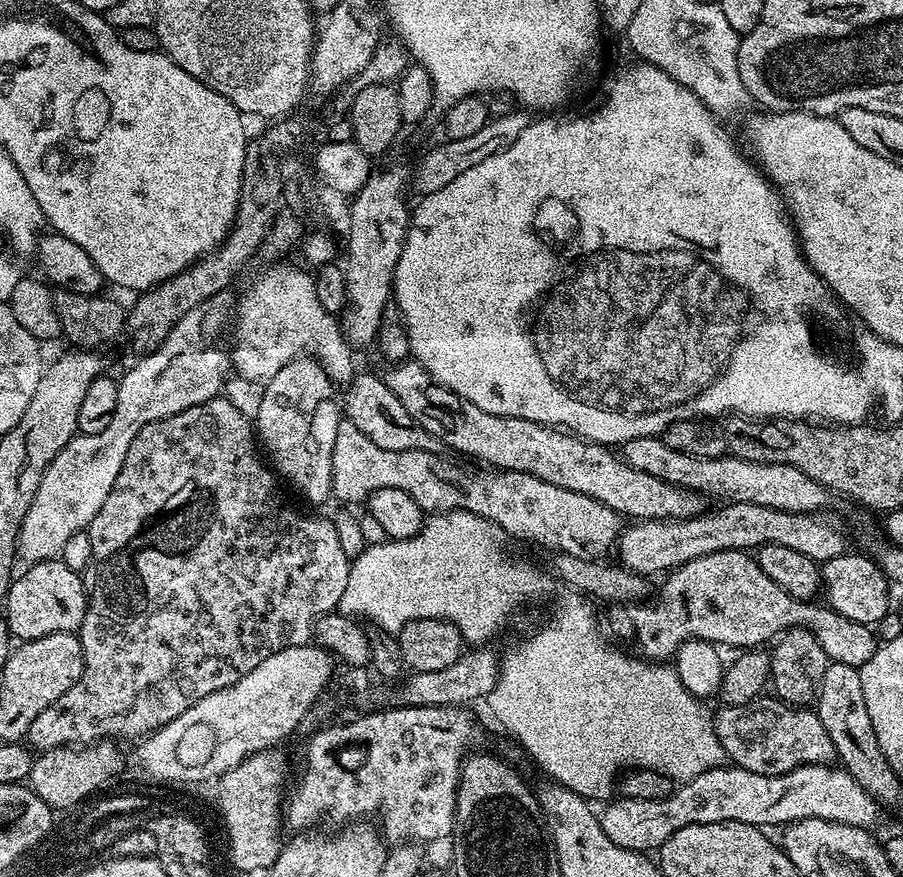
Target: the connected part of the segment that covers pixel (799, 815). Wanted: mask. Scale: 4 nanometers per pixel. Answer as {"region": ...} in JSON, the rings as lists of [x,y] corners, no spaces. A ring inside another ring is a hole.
{"region":[[[807,764],[781,776],[754,774],[745,768],[721,766],[681,783],[662,800],[616,798],[605,803],[603,808],[604,813],[601,811],[598,819],[606,838],[626,850],[645,854],[659,850],[666,838],[682,830],[682,826],[713,824],[723,820],[757,826],[787,826],[813,816],[868,830],[873,827],[871,824],[878,813],[876,801],[866,794],[866,790],[862,790],[862,786],[858,786],[849,772],[827,764]]]}

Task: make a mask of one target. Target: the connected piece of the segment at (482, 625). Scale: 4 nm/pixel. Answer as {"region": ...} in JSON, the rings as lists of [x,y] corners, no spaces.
{"region":[[[442,512],[432,514],[425,519],[423,526],[420,527],[420,533],[409,540],[389,540],[387,544],[373,544],[365,547],[364,551],[356,561],[353,561],[346,582],[346,590],[340,599],[339,611],[344,615],[353,618],[361,618],[365,616],[375,627],[382,629],[383,632],[391,632],[399,634],[406,626],[406,622],[411,620],[421,620],[422,618],[434,618],[435,620],[449,620],[454,626],[458,626],[458,630],[464,635],[465,641],[472,646],[484,646],[492,640],[504,628],[504,623],[511,618],[516,612],[519,604],[524,604],[527,600],[536,600],[548,588],[548,580],[536,568],[531,568],[528,564],[519,564],[516,560],[508,560],[508,556],[504,553],[504,542],[506,535],[501,530],[499,524],[490,522],[486,518],[482,518],[478,514],[470,514],[469,512]]]}

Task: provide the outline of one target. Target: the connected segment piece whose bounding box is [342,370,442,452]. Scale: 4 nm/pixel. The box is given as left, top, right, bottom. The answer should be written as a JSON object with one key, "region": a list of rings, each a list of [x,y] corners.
{"region":[[[357,371],[352,377],[352,383],[347,385],[342,396],[342,412],[370,442],[382,446],[382,450],[426,450],[427,452],[440,452],[442,445],[434,434],[422,430],[414,418],[410,418],[410,410],[398,402],[398,394],[390,390],[390,386],[379,375],[372,372]]]}

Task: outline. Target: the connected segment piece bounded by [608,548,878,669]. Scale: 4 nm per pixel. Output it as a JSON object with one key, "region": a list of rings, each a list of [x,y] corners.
{"region":[[[727,548],[699,556],[671,569],[663,580],[660,604],[629,602],[613,607],[608,616],[613,634],[620,640],[629,640],[640,651],[637,653],[649,662],[664,662],[675,657],[687,640],[717,646],[725,644],[735,650],[756,650],[790,628],[810,630],[833,664],[860,669],[874,658],[878,647],[878,637],[869,625],[850,622],[850,618],[842,618],[842,614],[830,607],[815,608],[815,603],[786,594],[774,578],[765,574],[759,559],[744,550]]]}

